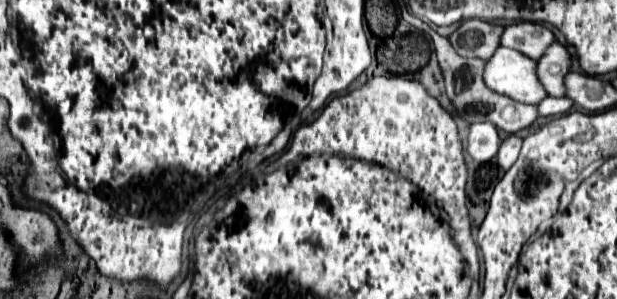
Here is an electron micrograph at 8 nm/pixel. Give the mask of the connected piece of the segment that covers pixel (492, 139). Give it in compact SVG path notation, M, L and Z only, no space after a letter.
M492 123L470 125L466 151L474 161L478 161L478 163L490 161L498 153L498 147L500 147L500 137Z

